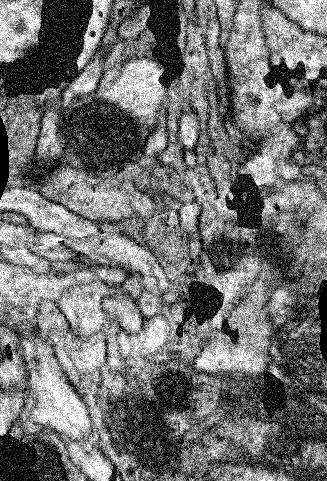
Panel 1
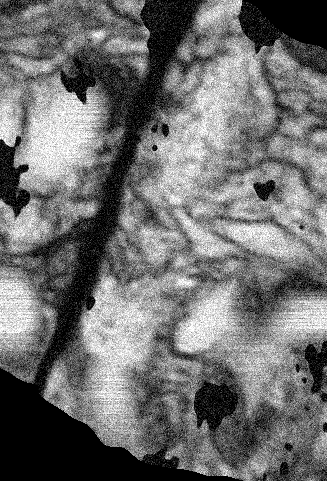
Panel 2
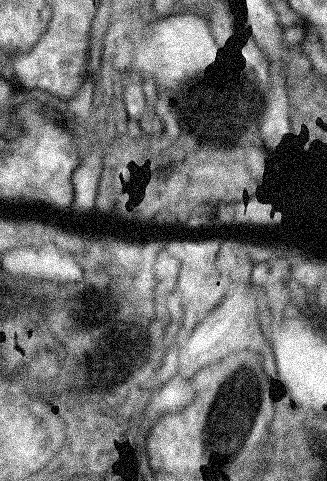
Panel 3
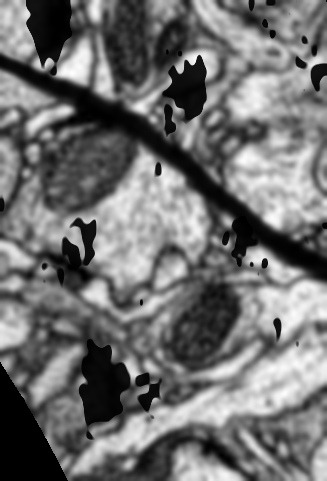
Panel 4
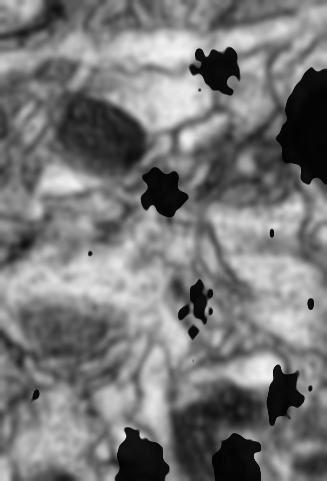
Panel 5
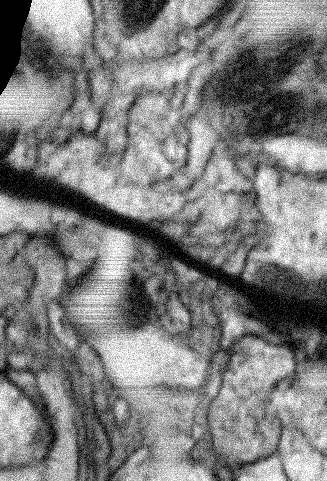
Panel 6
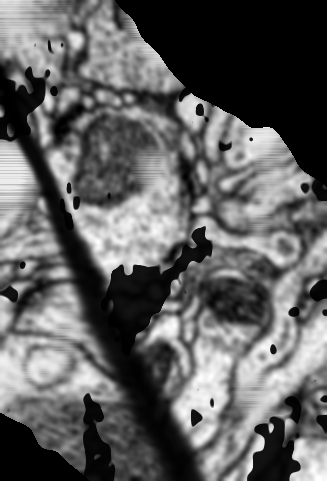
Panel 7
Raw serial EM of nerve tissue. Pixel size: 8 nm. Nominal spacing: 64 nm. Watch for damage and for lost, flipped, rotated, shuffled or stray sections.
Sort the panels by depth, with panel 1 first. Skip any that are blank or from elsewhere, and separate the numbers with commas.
1, 3, 6, 2, 5, 4, 7

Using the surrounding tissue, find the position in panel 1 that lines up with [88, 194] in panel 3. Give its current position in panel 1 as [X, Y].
[185, 219]

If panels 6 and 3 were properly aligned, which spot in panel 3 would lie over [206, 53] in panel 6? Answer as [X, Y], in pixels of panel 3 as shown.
[151, 386]

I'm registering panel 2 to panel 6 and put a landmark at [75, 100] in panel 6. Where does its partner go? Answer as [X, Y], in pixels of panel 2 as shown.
[313, 115]

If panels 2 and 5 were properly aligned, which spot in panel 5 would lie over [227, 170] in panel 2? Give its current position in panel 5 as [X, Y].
[104, 325]

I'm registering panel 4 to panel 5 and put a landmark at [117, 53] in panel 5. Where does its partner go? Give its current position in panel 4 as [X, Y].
[247, 390]

